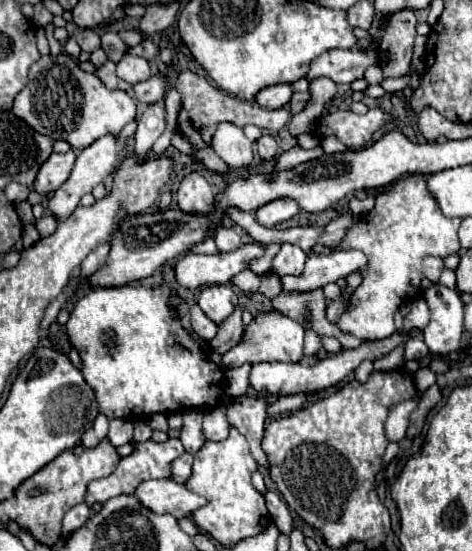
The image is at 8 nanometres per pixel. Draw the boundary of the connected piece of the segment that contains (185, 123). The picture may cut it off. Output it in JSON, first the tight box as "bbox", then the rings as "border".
{"bbox":[176,69,286,173],"border":[[[186,69],[178,75],[176,79],[176,89],[182,97],[182,107],[178,111],[178,133],[190,141],[190,145],[194,147],[192,157],[198,159],[200,163],[206,165],[206,169],[214,171],[214,173],[226,173],[228,165],[222,163],[220,155],[214,151],[212,147],[212,137],[216,133],[216,127],[222,121],[234,123],[240,129],[246,125],[256,125],[256,127],[270,127],[270,129],[282,129],[282,125],[286,123],[286,111],[284,109],[264,109],[258,103],[250,103],[244,99],[238,99],[234,95],[224,93],[218,87],[212,87],[204,77],[200,77],[198,73]]]}

